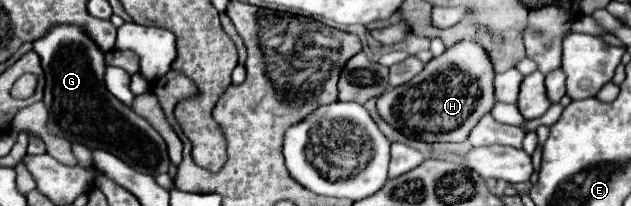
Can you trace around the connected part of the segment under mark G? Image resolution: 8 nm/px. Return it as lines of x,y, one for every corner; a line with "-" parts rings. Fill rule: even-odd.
53,25
41,39
33,41
33,49
41,59
41,67
45,71
45,107
49,111
49,121
47,129
55,135
61,135
63,139
71,143
81,143
89,149
105,149
119,159
123,159
129,167
133,167
139,173
157,177
161,173
169,171
169,157
167,157
167,145
163,137
131,107
125,103
117,101
109,91
105,89
103,83
103,73
105,73
105,55
99,49
99,45
87,35
87,31
79,25

